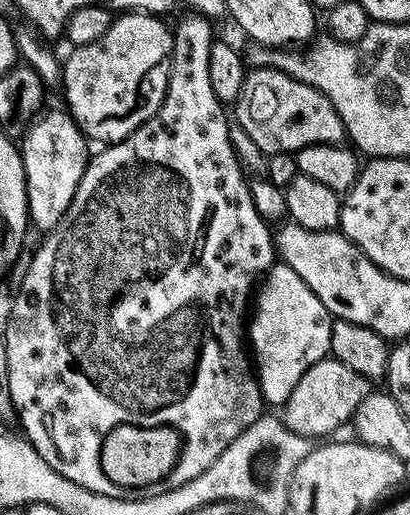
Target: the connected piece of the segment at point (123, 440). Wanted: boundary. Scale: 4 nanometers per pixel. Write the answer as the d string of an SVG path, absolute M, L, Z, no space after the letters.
M117 426L109 431L101 446L101 469L110 481L124 488L136 488L141 490L149 484L163 482L173 471L181 451L181 435L173 427L140 427L140 426Z

